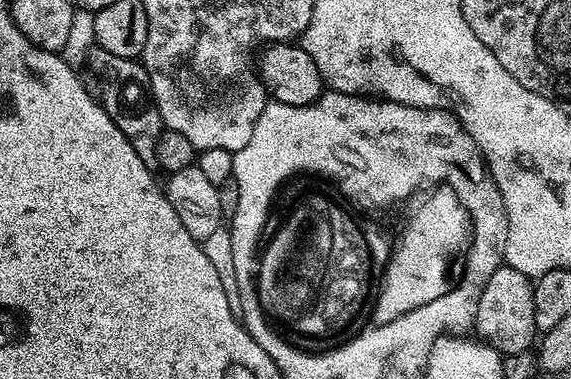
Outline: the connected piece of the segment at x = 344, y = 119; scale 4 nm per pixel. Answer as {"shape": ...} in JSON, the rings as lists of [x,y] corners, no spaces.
{"shape":[[[327,91],[312,105],[288,105],[270,100],[266,104],[263,115],[255,123],[255,131],[251,131],[251,139],[247,139],[247,147],[233,154],[234,181],[263,181],[269,179],[269,185],[277,185],[289,169],[307,169],[315,166],[323,173],[335,175],[341,186],[346,186],[354,193],[357,201],[365,201],[365,185],[431,185],[435,179],[447,179],[461,193],[462,199],[472,209],[471,219],[475,221],[475,229],[481,229],[482,242],[477,245],[478,259],[476,269],[489,269],[488,261],[498,268],[503,263],[505,236],[509,230],[505,204],[501,192],[489,176],[485,168],[485,159],[477,150],[477,145],[467,135],[452,114],[441,109],[420,109],[407,107],[394,101],[382,101],[368,97],[358,97],[352,93]]]}

